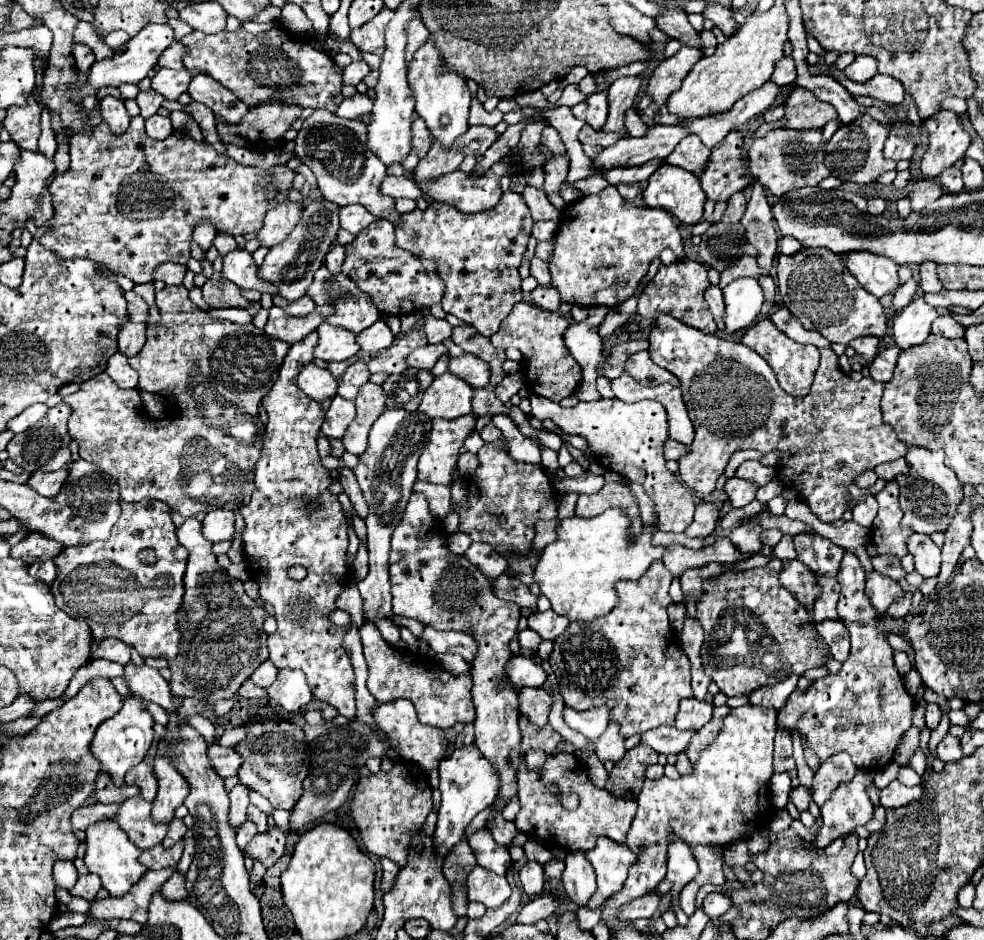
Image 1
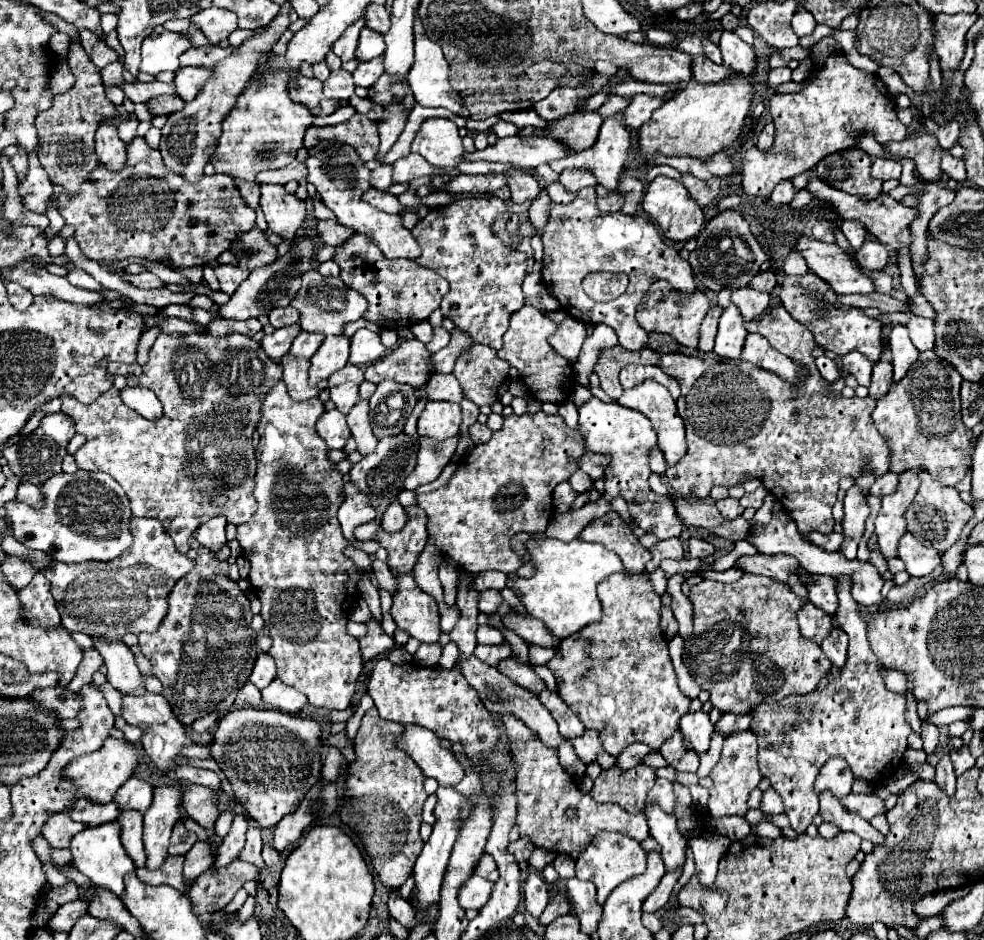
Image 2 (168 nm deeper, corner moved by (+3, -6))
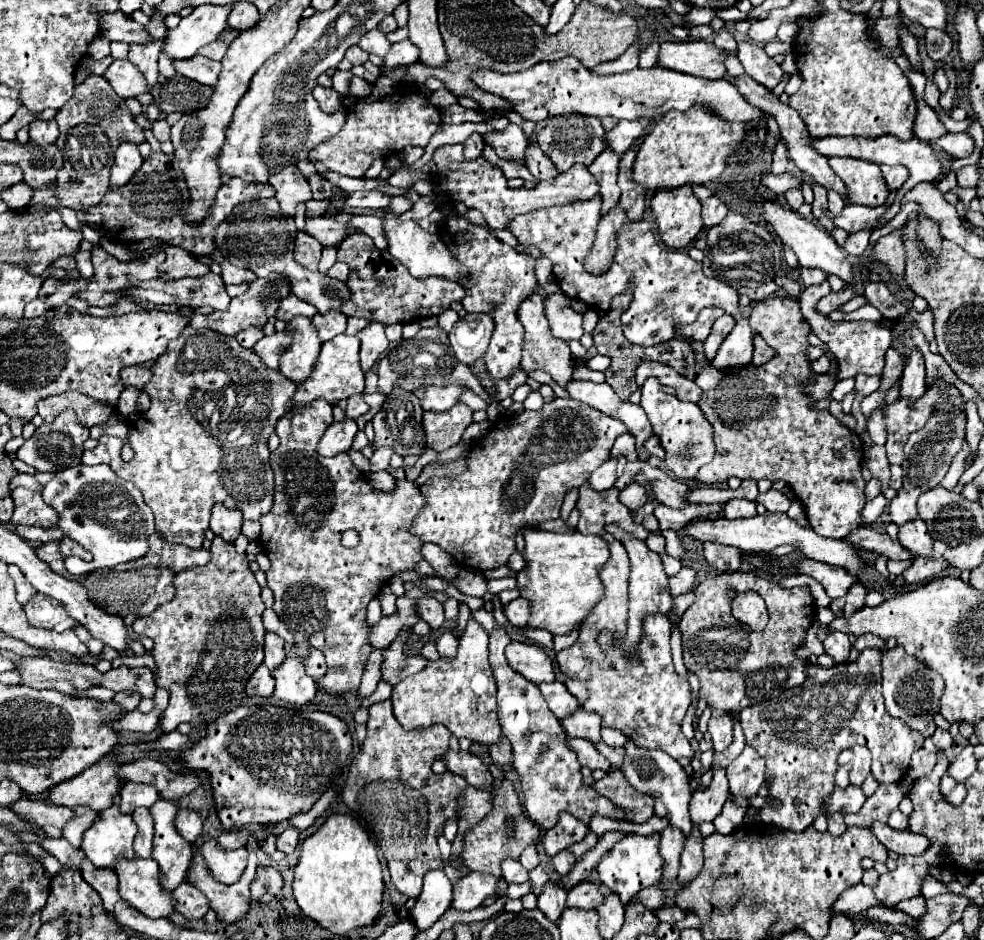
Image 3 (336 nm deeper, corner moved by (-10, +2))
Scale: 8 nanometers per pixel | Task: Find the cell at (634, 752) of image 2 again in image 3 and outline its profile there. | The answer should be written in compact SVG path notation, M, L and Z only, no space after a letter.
M598 743L596 749L598 749L614 767L620 767L620 763L624 761L624 747L608 747L606 743Z

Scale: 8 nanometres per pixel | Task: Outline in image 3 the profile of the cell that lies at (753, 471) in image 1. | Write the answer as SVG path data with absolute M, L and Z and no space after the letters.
M776 489L760 493L758 499L756 499L756 503L764 505L770 513L786 513L788 507L790 507L790 499L784 493L776 491Z

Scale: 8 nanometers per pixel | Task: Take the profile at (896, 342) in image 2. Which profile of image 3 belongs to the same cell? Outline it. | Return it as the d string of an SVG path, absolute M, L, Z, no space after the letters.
M912 349L904 375L900 379L900 397L910 397L910 401L918 399L926 391L926 381L924 381L924 357L918 349Z

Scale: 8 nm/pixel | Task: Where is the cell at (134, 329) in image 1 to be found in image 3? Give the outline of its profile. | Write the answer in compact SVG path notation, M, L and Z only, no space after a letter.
M130 365L130 367L124 367L120 371L120 377L122 377L122 383L124 385L136 385L136 387L144 387L144 383L152 377L152 371L148 367L138 367L138 365Z

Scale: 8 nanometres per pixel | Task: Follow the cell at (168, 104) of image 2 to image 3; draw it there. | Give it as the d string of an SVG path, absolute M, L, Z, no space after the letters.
M176 75L172 79L156 83L154 105L164 113L172 113L172 111L190 113L204 107L208 103L210 93L212 87L204 87L182 75Z

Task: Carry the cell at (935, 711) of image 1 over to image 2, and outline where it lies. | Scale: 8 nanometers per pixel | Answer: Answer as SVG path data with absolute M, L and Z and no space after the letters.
M925 723L921 727L921 739L923 739L923 751L929 755L935 751L937 743L939 743L939 729L931 723Z

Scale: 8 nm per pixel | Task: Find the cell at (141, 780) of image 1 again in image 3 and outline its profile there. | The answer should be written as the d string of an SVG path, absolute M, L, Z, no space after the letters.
M126 781L120 791L120 811L132 813L136 807L152 807L158 799L158 791L146 783Z

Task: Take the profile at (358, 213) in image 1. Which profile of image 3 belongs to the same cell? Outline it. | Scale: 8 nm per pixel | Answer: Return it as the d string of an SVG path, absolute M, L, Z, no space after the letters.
M316 217L316 219L308 219L304 231L306 231L308 235L316 237L322 245L324 245L324 243L338 245L338 243L346 237L346 225L338 223L334 217Z

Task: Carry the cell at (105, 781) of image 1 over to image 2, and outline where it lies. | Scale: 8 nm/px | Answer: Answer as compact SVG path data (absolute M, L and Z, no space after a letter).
M77 799L71 809L69 809L71 819L85 823L87 827L95 827L95 825L103 825L109 821L117 821L117 817L121 815L119 807L115 803L91 803L89 799Z

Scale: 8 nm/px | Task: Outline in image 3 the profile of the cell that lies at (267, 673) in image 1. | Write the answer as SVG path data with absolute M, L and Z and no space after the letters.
M266 633L264 641L264 665L274 671L280 667L280 661L284 661L284 639L280 639L276 633Z

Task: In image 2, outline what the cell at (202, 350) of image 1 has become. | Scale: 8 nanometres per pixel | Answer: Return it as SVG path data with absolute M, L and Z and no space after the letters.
M161 333L149 351L143 373L139 377L127 377L127 385L151 389L163 403L163 417L157 421L147 421L141 415L133 415L133 421L123 417L119 431L111 427L109 433L101 433L95 441L87 437L85 445L73 455L75 463L83 471L109 473L125 489L133 517L159 519L175 541L177 551L187 553L191 549L189 539L201 523L215 515L223 515L229 523L241 525L257 511L257 501L253 497L257 461L251 437L261 419L263 399L279 379L279 363L267 359L259 343L245 335L231 333L227 337L213 337L209 333Z

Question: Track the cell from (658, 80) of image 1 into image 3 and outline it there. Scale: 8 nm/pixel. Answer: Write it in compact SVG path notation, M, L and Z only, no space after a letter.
M634 119L634 121L618 121L618 125L606 133L606 139L608 139L608 145L618 151L618 153L626 153L632 145L632 141L636 137L642 135L642 131L646 127L650 127L654 121L652 119Z

